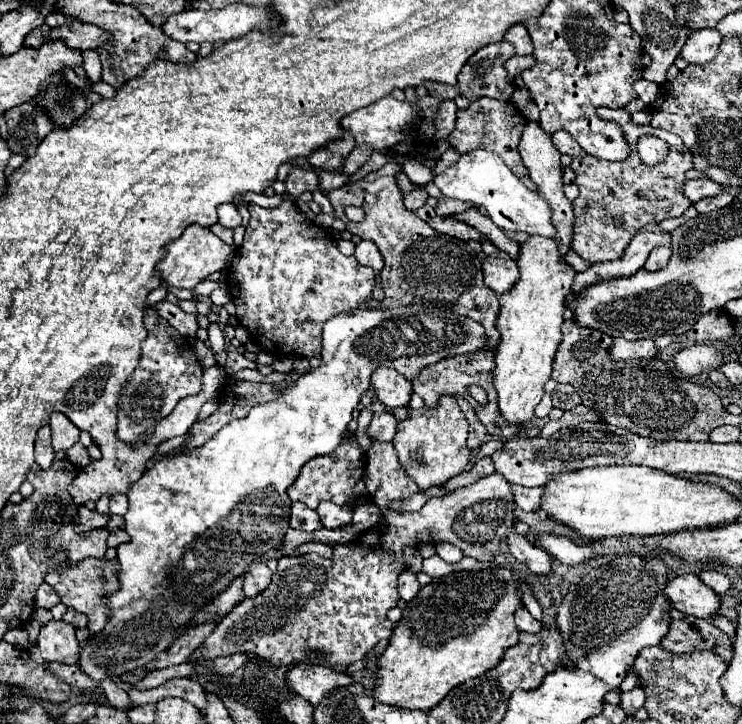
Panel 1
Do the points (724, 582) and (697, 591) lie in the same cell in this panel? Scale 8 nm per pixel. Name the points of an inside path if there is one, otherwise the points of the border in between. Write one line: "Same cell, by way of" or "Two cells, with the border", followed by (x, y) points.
Two cells, with the border (697, 575), (704, 585), (707, 585), (714, 593), (721, 596)

